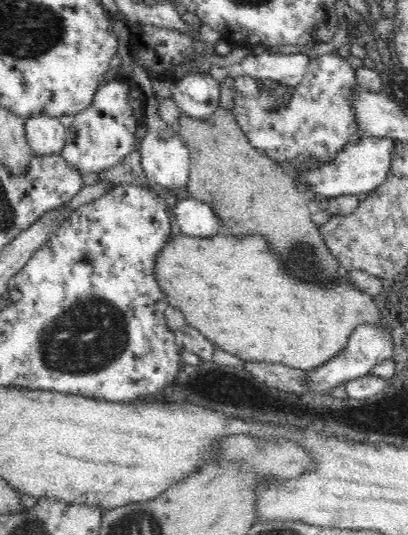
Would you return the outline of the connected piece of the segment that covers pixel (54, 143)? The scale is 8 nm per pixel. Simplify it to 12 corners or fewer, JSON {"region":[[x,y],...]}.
{"region":[[29,117],[37,157],[62,153],[68,132],[58,117]]}

